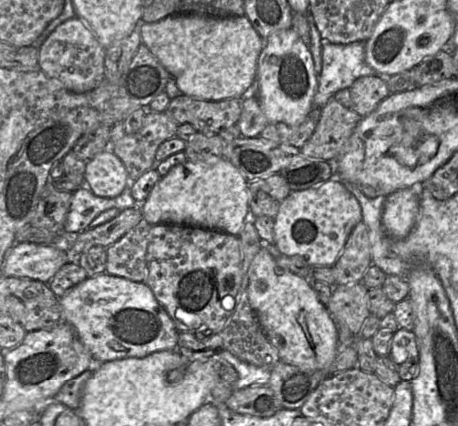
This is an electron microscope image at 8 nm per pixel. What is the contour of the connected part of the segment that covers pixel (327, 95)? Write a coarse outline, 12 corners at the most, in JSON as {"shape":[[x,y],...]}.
{"shape":[[322,39],[314,107],[360,77],[380,75],[365,60],[364,41]]}

